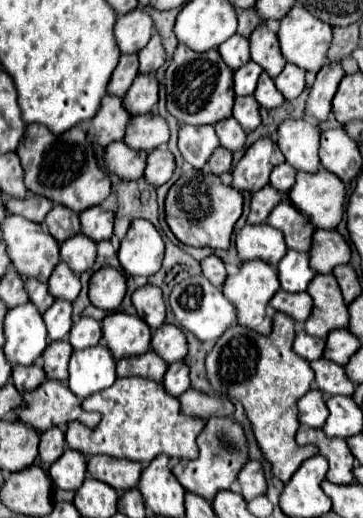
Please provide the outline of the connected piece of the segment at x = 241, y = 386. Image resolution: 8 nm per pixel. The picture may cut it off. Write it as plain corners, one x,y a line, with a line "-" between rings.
275,313
273,331
269,335
261,335
243,325
229,327
205,359
211,387
219,395
229,395
243,403
253,425
255,439
267,461
273,465
273,475
283,483
293,477
305,459
319,453
315,445
301,447
295,441
295,433
299,429
297,401
311,389
315,375
311,365
293,351
293,339
295,321
287,317
287,313

